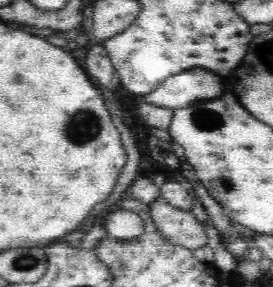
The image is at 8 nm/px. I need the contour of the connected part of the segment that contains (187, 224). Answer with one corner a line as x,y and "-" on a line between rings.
158,197
149,206
157,231
162,233
172,245
198,249
208,243
204,227
191,211
178,209
163,197

